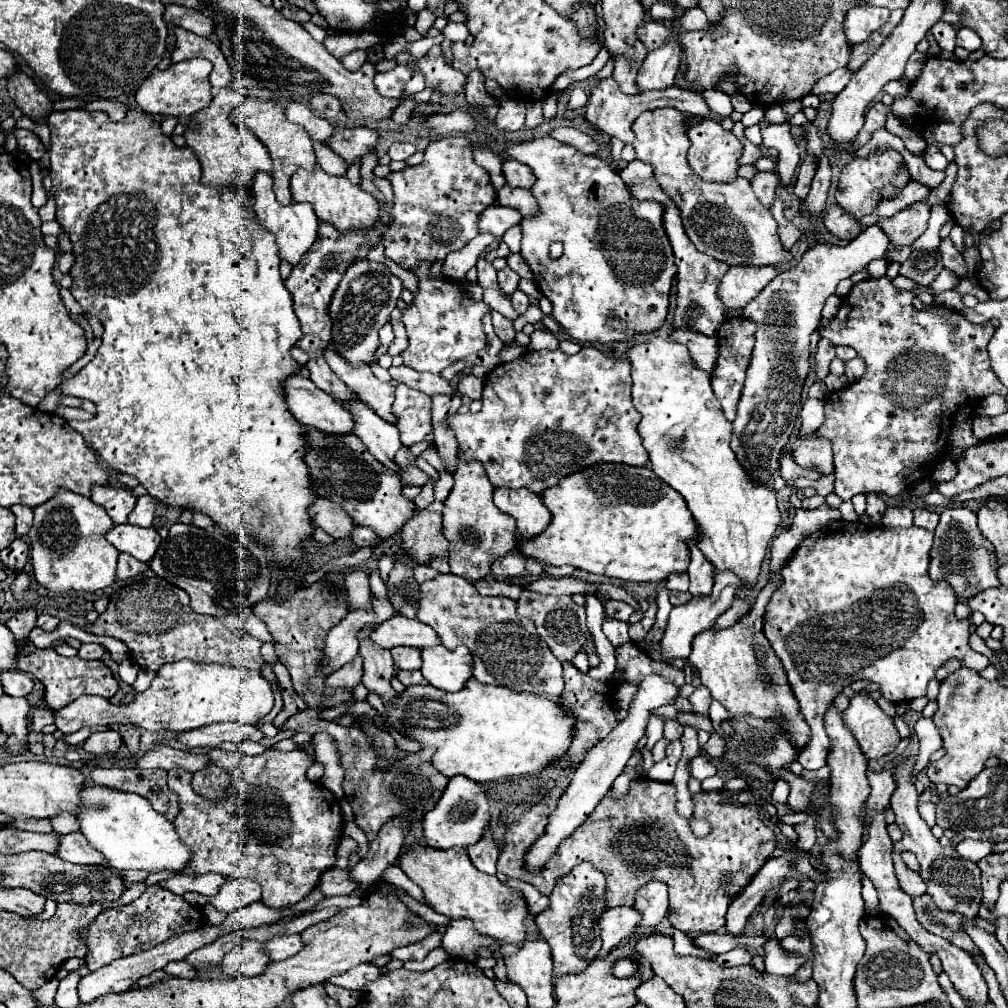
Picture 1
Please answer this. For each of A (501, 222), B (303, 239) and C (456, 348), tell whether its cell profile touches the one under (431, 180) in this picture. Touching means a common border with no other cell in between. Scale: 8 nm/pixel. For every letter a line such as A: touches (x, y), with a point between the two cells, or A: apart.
A: touches (479, 213)
B: apart
C: touches (419, 262)

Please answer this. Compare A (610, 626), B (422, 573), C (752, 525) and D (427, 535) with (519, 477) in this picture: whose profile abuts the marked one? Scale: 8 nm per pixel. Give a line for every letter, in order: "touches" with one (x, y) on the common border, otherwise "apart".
A: apart
B: apart
C: touches (637, 412)
D: apart

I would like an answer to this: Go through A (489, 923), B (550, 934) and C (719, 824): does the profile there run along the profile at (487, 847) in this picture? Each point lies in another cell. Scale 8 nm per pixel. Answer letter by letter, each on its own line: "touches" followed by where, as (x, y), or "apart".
A: touches (475, 865)
B: apart
C: touches (498, 857)

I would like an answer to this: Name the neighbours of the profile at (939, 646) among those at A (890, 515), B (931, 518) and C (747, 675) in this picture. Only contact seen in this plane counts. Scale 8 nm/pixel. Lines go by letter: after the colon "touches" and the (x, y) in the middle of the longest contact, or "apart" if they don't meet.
A: touches (896, 527)
B: touches (923, 528)
C: touches (782, 665)

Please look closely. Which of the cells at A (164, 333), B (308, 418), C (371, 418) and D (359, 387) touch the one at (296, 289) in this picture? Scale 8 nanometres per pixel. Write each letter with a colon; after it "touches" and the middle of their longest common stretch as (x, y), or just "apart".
A: touches (293, 310)
B: touches (323, 390)
C: touches (348, 398)
D: touches (336, 374)

